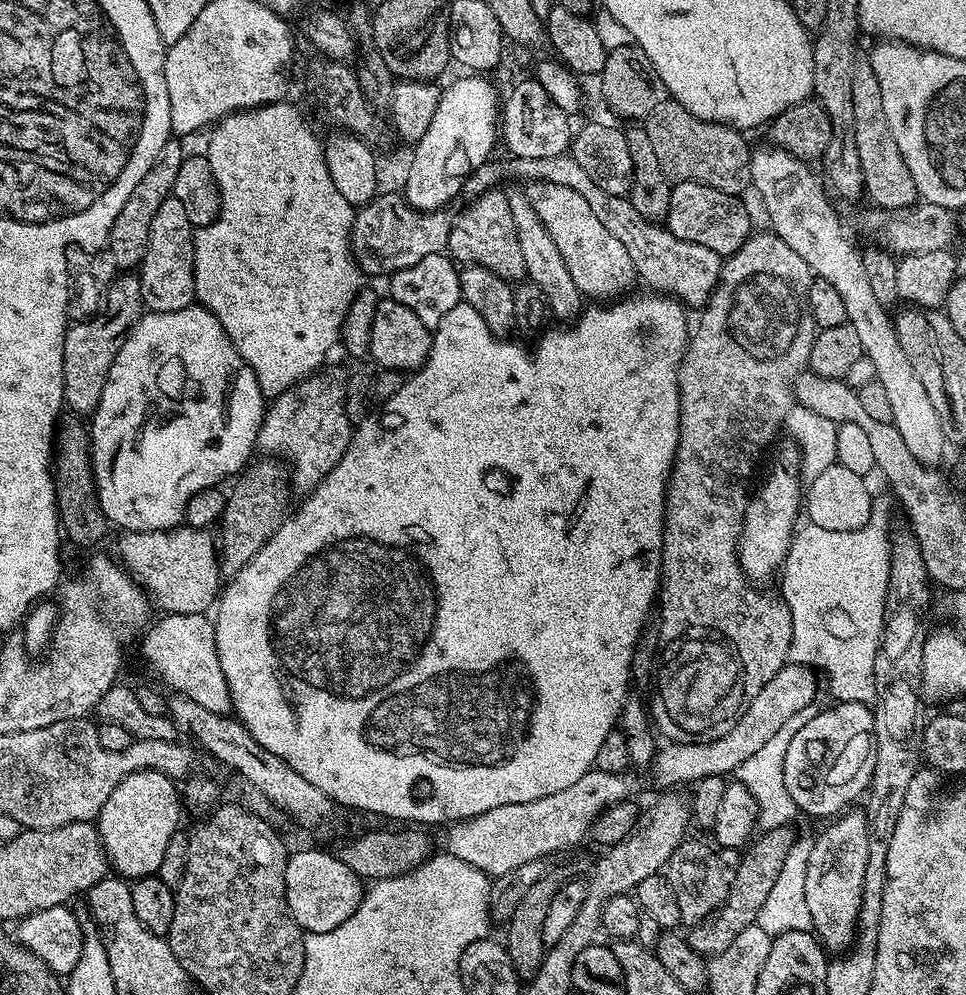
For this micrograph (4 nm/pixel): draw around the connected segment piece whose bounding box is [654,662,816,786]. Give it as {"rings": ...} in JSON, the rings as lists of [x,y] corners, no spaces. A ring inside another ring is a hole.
{"rings":[[[795,662],[785,664],[758,694],[754,694],[752,701],[736,720],[736,725],[717,740],[708,744],[677,744],[668,742],[657,751],[654,759],[656,776],[664,786],[680,786],[676,784],[695,785],[697,780],[707,776],[727,777],[728,772],[735,773],[750,758],[750,754],[758,754],[762,746],[772,744],[775,736],[788,724],[812,699],[816,696],[816,684],[812,681],[813,673],[805,665]],[[665,747],[665,748],[664,748]]]}

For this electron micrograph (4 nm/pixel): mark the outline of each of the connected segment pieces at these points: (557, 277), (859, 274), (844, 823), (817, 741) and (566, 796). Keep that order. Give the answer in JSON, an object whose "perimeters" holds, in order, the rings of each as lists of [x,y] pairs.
{"perimeters":[[[[509,191],[507,197],[510,204],[510,218],[514,218],[514,226],[518,230],[518,243],[522,245],[522,259],[526,262],[525,277],[534,286],[538,286],[538,290],[542,290],[544,301],[548,304],[548,311],[553,317],[557,316],[560,319],[557,321],[571,321],[581,311],[582,297],[578,286],[574,286],[574,278],[570,278],[570,270],[566,266],[566,258],[562,258],[562,254],[558,254],[558,246],[554,246],[554,240],[550,238],[550,234],[546,234],[546,226],[542,226],[542,222],[538,219],[538,214],[534,214],[534,208],[530,206],[528,201],[527,191]]],[[[775,146],[767,147],[760,148],[757,152],[755,149],[751,153],[750,170],[752,171],[751,187],[754,192],[756,188],[757,194],[764,199],[764,208],[768,211],[769,222],[772,223],[771,231],[778,238],[782,238],[782,242],[786,242],[786,246],[790,246],[790,250],[794,250],[794,254],[798,254],[798,258],[802,258],[802,262],[806,262],[809,269],[819,279],[830,282],[830,286],[834,286],[834,290],[838,290],[838,295],[841,296],[842,303],[846,306],[846,322],[850,326],[854,326],[854,331],[862,342],[862,350],[868,355],[870,362],[874,362],[875,380],[882,382],[882,387],[886,389],[892,411],[892,424],[902,436],[902,440],[909,447],[910,454],[913,454],[914,458],[929,466],[939,465],[938,462],[941,460],[945,448],[948,447],[948,441],[942,430],[942,418],[938,418],[938,410],[934,410],[934,402],[930,402],[930,394],[926,394],[926,389],[922,387],[918,374],[914,374],[914,366],[910,366],[910,358],[906,358],[906,350],[902,350],[902,342],[898,342],[893,317],[877,301],[877,296],[870,287],[869,279],[866,278],[861,249],[855,248],[848,241],[848,236],[836,218],[835,210],[832,209],[831,202],[833,203],[833,201],[830,199],[821,177],[817,173],[815,176],[808,169],[811,167],[805,161],[799,160],[797,156],[792,156]]],[[[845,811],[831,821],[832,824],[820,837],[812,840],[810,862],[806,866],[806,902],[812,919],[811,931],[825,949],[832,954],[848,951],[856,936],[856,922],[862,906],[862,890],[868,857],[868,818],[863,811]]],[[[837,703],[836,708],[828,708],[825,712],[817,714],[813,720],[808,720],[796,733],[792,736],[792,741],[784,748],[784,765],[782,771],[784,773],[784,785],[790,794],[790,798],[795,802],[797,809],[801,813],[809,812],[812,816],[828,816],[827,818],[835,817],[837,814],[843,813],[849,807],[851,800],[856,800],[865,795],[869,784],[872,782],[872,775],[874,774],[874,762],[876,761],[876,717],[873,709],[866,704],[841,704]]],[[[593,770],[582,774],[578,782],[566,786],[566,790],[558,790],[558,794],[546,794],[546,798],[538,798],[534,802],[507,804],[494,810],[486,810],[482,814],[472,816],[468,820],[458,820],[447,825],[444,844],[447,855],[462,858],[462,862],[470,862],[478,870],[482,870],[490,878],[510,874],[510,870],[518,870],[518,866],[526,866],[535,860],[543,861],[544,856],[552,856],[563,848],[579,842],[589,831],[593,821],[601,816],[610,806],[629,799],[636,788],[636,780],[628,776],[627,771],[602,772]]]]}

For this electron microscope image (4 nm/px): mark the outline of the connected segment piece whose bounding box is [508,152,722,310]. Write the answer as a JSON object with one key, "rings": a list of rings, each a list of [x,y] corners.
{"rings":[[[563,152],[554,154],[554,158],[512,158],[509,161],[508,172],[516,180],[524,180],[523,182],[545,180],[554,182],[554,186],[570,186],[570,190],[582,194],[582,198],[586,198],[590,210],[594,210],[594,214],[606,226],[606,230],[610,230],[610,234],[614,234],[614,238],[618,238],[618,242],[622,242],[622,246],[626,246],[626,254],[630,254],[630,262],[634,266],[637,277],[641,281],[645,280],[652,287],[649,289],[653,293],[673,297],[689,309],[696,308],[695,310],[703,309],[708,299],[712,297],[712,291],[716,288],[716,280],[720,277],[721,256],[714,250],[706,250],[706,246],[698,246],[698,242],[686,242],[682,238],[678,238],[663,223],[642,218],[642,214],[638,214],[638,210],[634,210],[634,206],[629,202],[627,196],[606,194],[606,190],[602,190],[602,186],[598,186],[598,182],[594,182],[594,178],[590,178],[590,174],[586,174],[586,170],[582,170],[580,163],[571,154]]]}

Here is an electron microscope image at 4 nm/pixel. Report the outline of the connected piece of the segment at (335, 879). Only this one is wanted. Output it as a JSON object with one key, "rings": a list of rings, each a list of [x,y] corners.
{"rings":[[[316,848],[288,856],[284,881],[290,914],[305,933],[329,932],[342,926],[342,922],[346,922],[346,918],[358,910],[366,891],[360,877],[350,870],[350,866],[346,866],[346,862],[339,860],[331,851],[319,852]]]}

